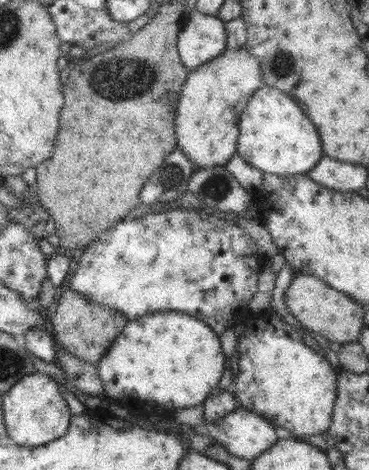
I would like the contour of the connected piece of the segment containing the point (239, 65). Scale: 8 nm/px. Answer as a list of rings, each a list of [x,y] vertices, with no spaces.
[[[245,47],[225,48],[219,57],[190,71],[176,108],[175,136],[177,147],[195,168],[225,167],[237,153],[239,115],[249,97],[263,85],[260,64]]]

